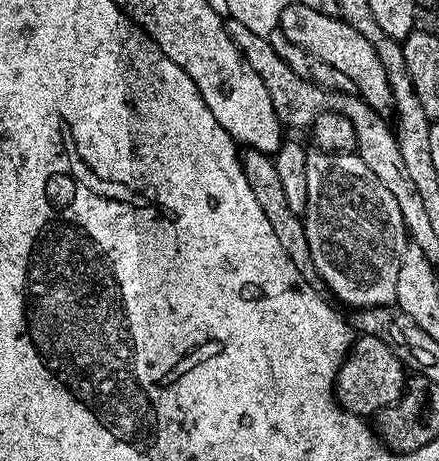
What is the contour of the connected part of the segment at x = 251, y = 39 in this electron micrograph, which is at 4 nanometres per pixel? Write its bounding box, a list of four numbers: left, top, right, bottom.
[227,19,319,128]

